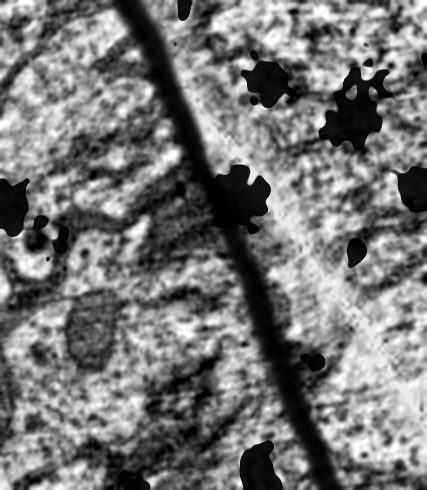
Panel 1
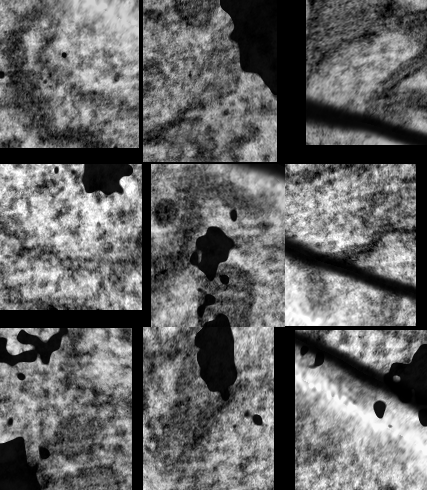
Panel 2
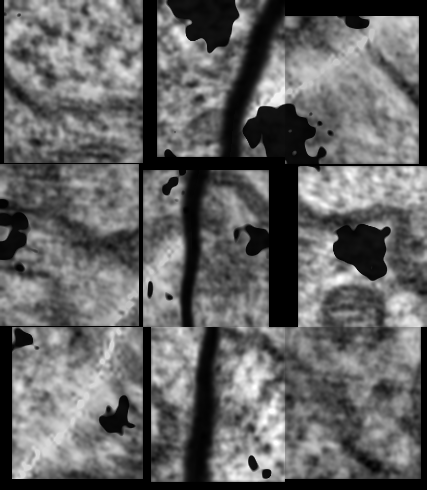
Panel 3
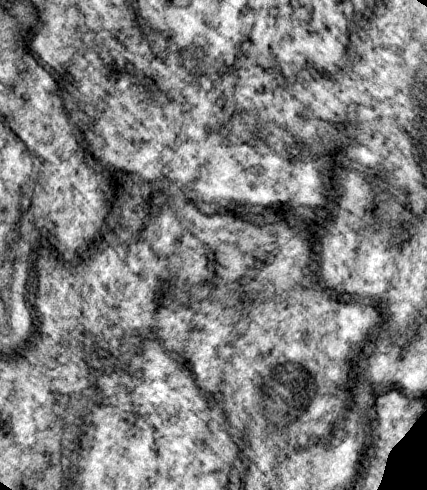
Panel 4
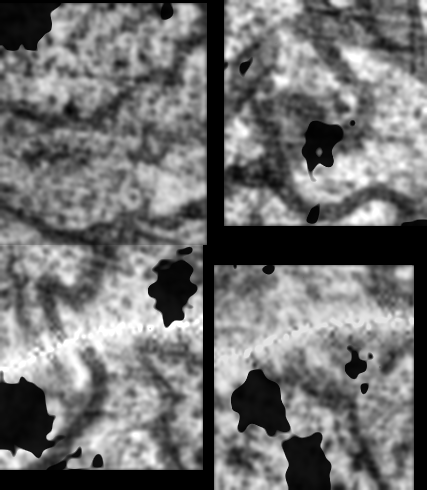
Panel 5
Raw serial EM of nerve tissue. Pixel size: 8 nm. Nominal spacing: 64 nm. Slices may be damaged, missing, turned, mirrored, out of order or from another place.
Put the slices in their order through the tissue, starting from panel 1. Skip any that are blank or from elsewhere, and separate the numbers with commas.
1, 2, 3, 4, 5

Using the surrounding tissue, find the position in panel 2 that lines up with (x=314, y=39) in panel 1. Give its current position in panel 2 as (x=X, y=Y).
(x=44, y=192)

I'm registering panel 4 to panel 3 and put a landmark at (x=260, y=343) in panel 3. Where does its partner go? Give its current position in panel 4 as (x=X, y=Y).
(x=190, y=377)

